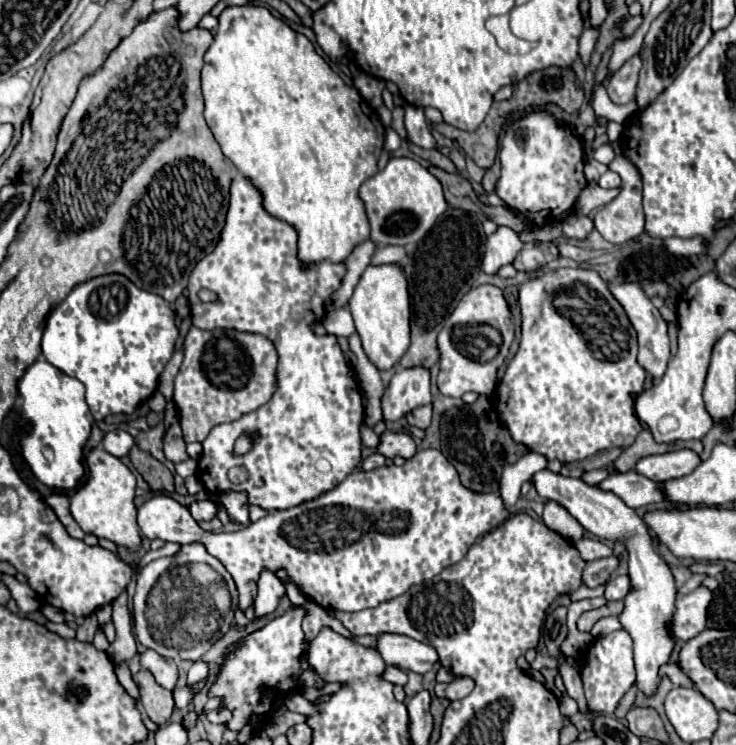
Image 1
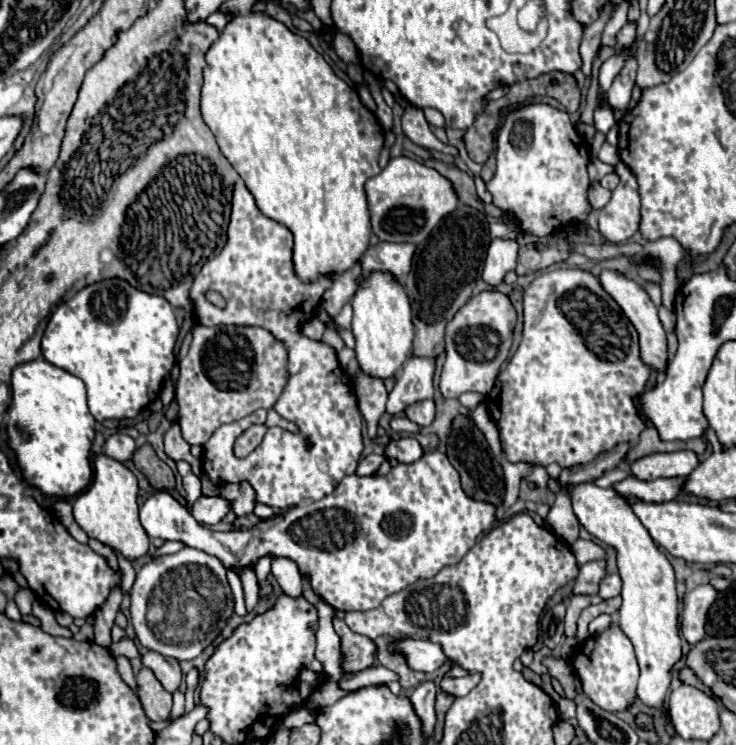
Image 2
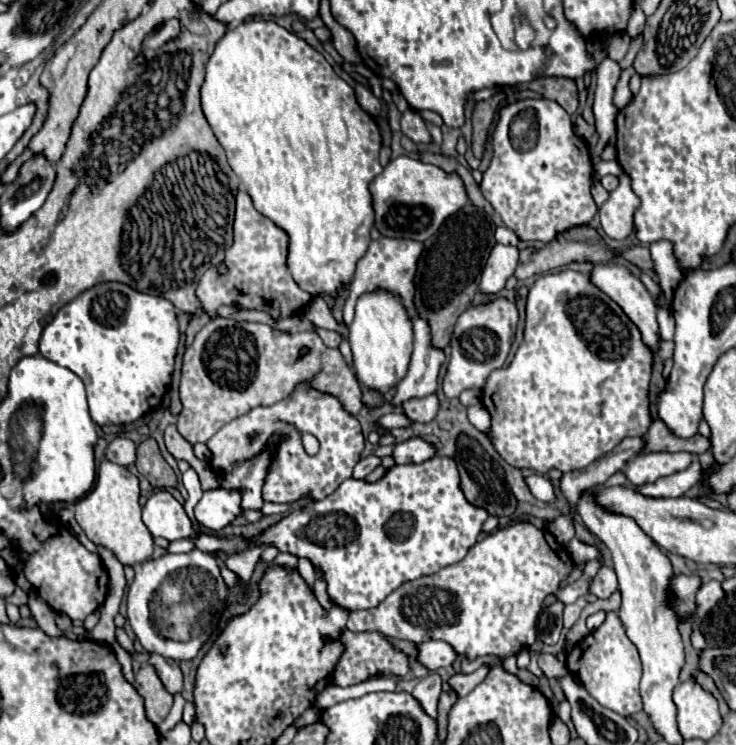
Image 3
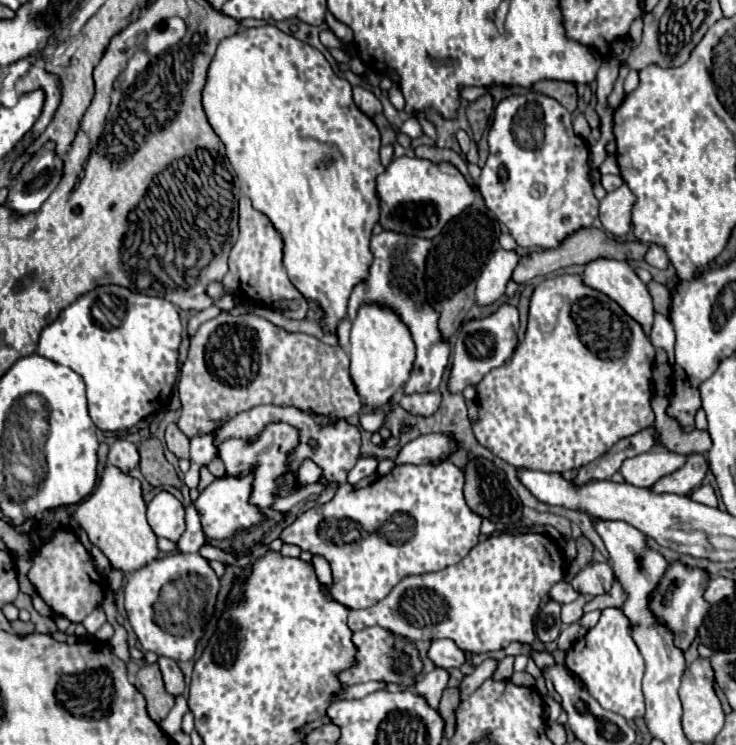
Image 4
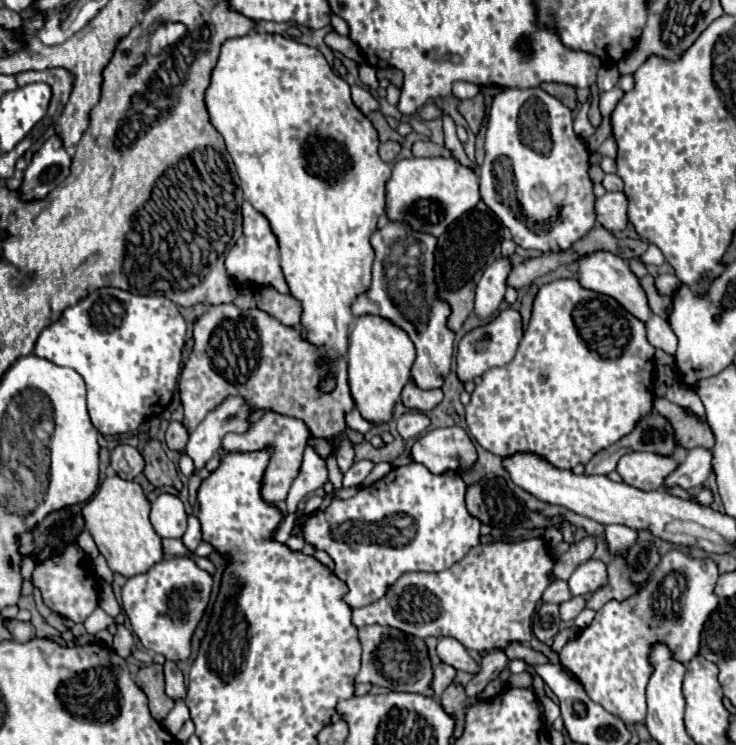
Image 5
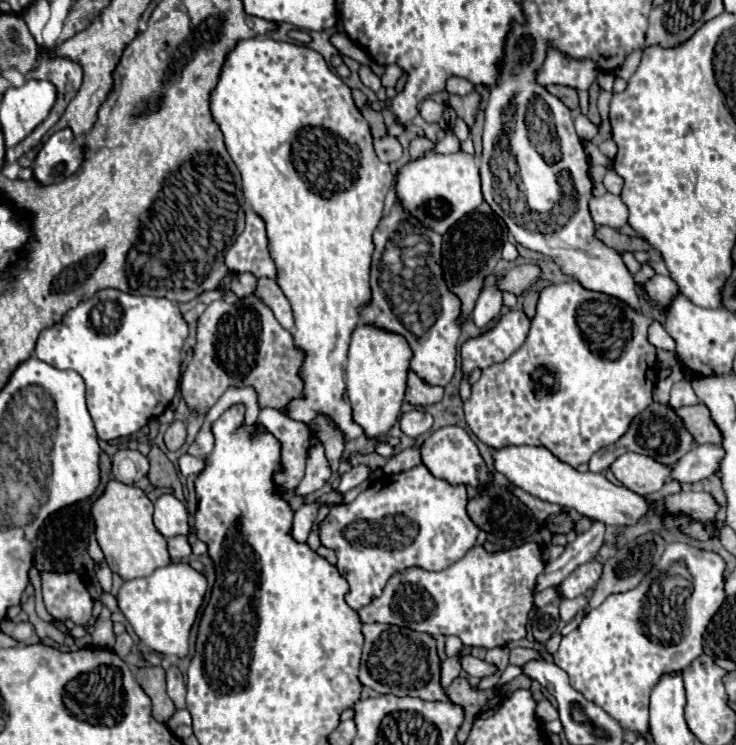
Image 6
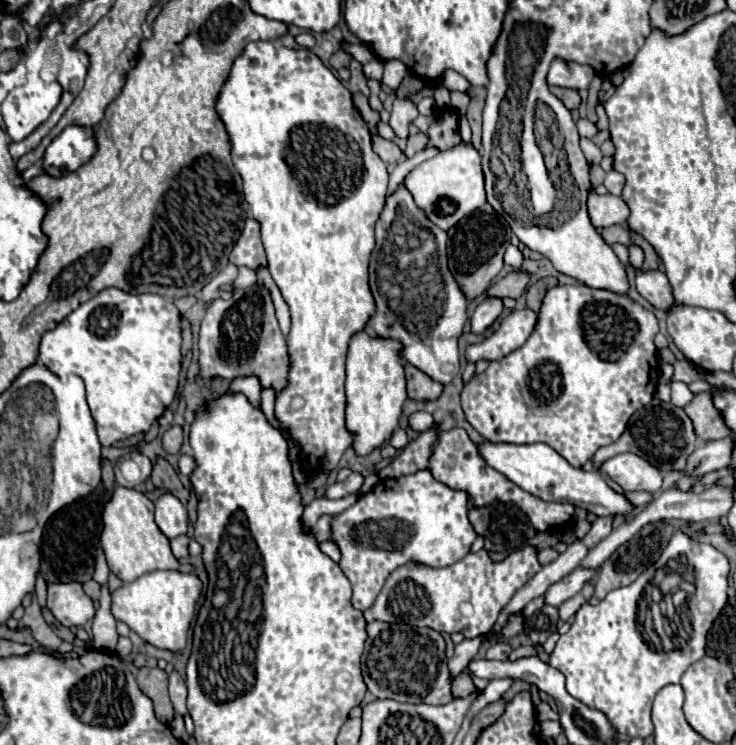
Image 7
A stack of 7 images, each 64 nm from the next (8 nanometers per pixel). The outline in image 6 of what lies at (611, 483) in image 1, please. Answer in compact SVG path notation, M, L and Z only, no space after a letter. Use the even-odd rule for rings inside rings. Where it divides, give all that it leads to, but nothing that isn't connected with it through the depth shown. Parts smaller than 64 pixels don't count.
M702 444L694 446L686 456L680 458L680 462L672 470L672 480L678 480L680 484L694 484L700 482L712 474L716 474L716 468L720 464L720 446L712 444Z

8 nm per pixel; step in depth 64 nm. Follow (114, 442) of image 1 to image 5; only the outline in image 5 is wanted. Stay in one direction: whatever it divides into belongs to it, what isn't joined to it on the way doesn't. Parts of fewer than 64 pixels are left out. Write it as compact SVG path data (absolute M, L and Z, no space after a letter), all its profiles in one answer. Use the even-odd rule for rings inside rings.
M118 444L110 454L110 464L116 474L124 478L134 478L144 468L142 454L130 444Z

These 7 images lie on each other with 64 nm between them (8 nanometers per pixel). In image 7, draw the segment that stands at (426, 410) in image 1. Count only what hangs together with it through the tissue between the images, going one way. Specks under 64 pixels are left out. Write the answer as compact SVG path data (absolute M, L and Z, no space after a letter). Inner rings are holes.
M404 362L404 372L406 372L406 380L408 380L408 398L410 400L438 400L442 394L442 384L436 384L434 380L430 380L428 376L424 376L424 372L420 372L418 368L412 368L412 364Z

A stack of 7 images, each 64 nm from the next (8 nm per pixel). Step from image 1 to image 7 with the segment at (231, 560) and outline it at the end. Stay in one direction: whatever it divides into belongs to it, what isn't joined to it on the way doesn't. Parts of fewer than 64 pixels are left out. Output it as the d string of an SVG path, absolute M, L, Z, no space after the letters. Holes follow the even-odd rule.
M418 470L400 478L380 480L368 494L362 494L348 510L336 514L330 524L330 540L340 548L340 568L352 584L352 606L356 610L366 610L380 594L386 578L400 566L408 562L418 562L430 568L452 566L462 560L472 542L476 540L476 530L468 520L468 496L462 490L452 490L450 486L438 482L430 470ZM170 492L156 500L156 524L166 538L176 538L188 530L188 512L184 504Z

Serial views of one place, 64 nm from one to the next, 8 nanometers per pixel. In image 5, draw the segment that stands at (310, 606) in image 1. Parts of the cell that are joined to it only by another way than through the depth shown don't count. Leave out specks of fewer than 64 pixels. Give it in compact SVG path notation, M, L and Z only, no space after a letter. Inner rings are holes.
M378 624L360 628L358 638L364 652L362 652L362 668L356 674L356 682L370 682L374 686L392 688L396 692L416 692L416 694L432 696L432 690L430 690L432 668L422 640L404 636L404 632L396 628L378 626Z

